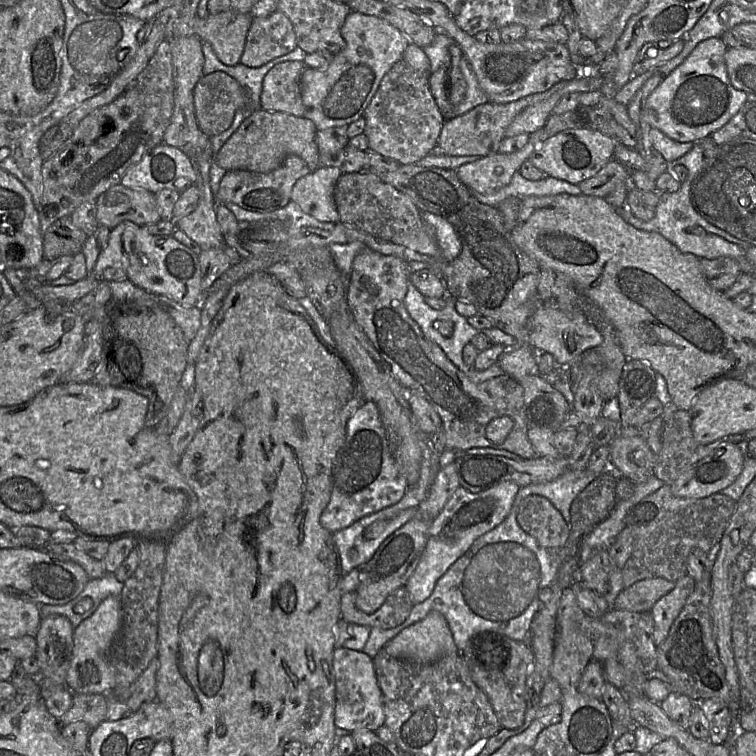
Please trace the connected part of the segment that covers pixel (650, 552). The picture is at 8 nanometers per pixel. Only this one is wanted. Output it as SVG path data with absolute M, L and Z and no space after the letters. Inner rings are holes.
M664 483L656 492L641 499L630 508L626 516L626 527L633 532L634 547L631 557L622 569L624 588L648 578L665 578L676 582L687 574L687 558L693 549L699 548L709 554L714 554L714 551L717 553L736 505L736 501L722 493L705 498L680 498L672 493L670 483Z

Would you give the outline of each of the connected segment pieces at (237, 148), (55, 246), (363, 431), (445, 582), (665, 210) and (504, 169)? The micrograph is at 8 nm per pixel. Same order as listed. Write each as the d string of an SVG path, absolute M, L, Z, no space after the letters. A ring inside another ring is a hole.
M259 109L243 120L214 155L214 160L225 171L268 173L280 167L287 155L294 154L302 158L312 172L321 166L315 140L316 132L317 128L310 119L285 112Z
M70 216L56 220L43 234L43 259L50 262L62 256L75 256L81 253L83 244L88 236L71 221Z
M364 401L348 420L345 442L332 468L330 500L320 516L320 523L334 534L364 516L394 505L407 489L407 480L400 472L378 408L372 401Z
M588 469L567 470L552 481L520 487L507 517L474 541L467 552L438 579L432 594L423 602L413 605L402 624L389 629L371 628L362 651L373 660L388 641L422 620L431 610L437 610L445 617L459 652L465 649L472 636L483 630L495 630L513 640L529 644L531 623L542 605L539 594L556 580L558 570L566 559L566 546L547 549L539 545L534 537L519 526L518 507L527 496L543 496L556 509L560 508L565 522L571 527L570 507L573 500L600 474Z
M694 143L692 149L688 153L668 163L668 171L672 171L675 166L682 165L686 167L688 174L686 179L681 182L680 188L676 192L658 192L660 201L655 208L655 215L651 220L640 220L630 212L626 205L619 208L618 213L634 228L660 234L683 253L691 253L697 256L699 259L705 258L709 260L719 257L731 257L738 262L742 273L755 274L754 265L750 265L748 259L744 256L744 250L752 247L751 244L739 240L728 232L709 223L692 206L690 200L691 183L700 172L704 159L705 157L701 144ZM695 226L702 227L707 234L693 234L691 229Z
M544 127L530 135L528 143L518 151L495 153L461 165L456 169L459 179L471 190L493 193L507 186L513 174L530 158L537 147L550 138Z

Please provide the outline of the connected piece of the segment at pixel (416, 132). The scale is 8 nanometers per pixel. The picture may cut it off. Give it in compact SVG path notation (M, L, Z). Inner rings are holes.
M403 59L383 76L379 88L367 106L363 118L369 149L398 161L415 164L437 146L445 118L439 111L429 88L429 72L414 70Z

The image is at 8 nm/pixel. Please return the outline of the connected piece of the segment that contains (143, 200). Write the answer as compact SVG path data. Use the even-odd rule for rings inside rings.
M114 185L98 196L95 201L98 226L113 229L122 221L131 221L138 226L153 225L161 220L155 193L139 188Z

